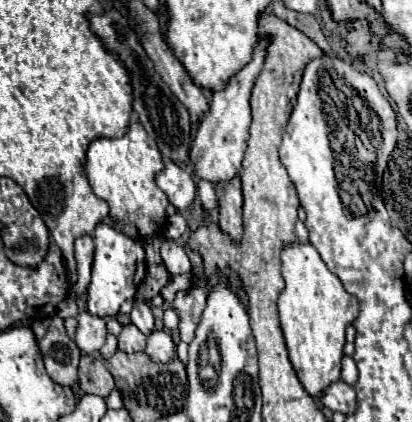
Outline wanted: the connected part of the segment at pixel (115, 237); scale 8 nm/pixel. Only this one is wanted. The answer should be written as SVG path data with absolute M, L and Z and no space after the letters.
M103 222L95 228L93 234L95 242L95 260L93 260L93 276L89 284L89 312L95 316L113 316L119 312L125 300L133 300L145 272L145 252L139 240L129 238L127 234L119 232L115 226Z

